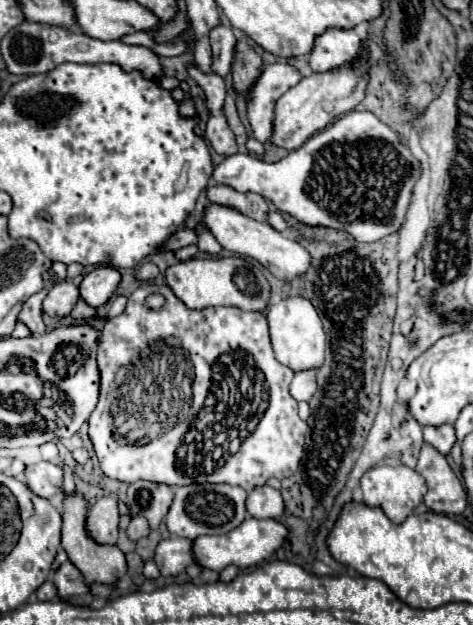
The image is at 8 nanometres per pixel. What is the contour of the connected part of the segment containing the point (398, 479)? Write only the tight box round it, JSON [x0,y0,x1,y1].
[360,466,426,524]

